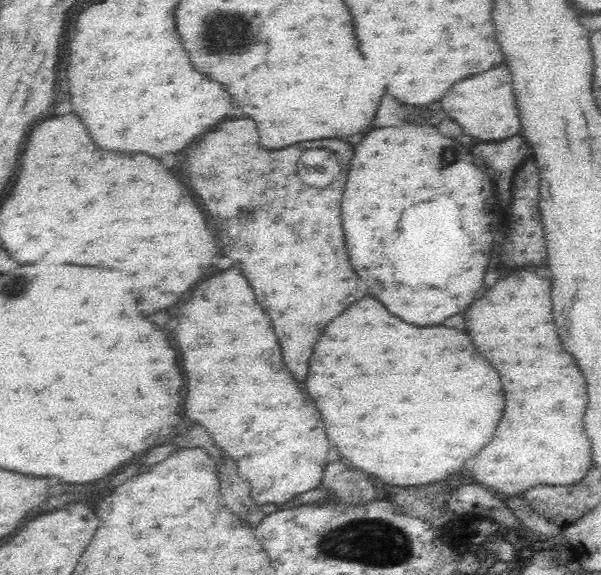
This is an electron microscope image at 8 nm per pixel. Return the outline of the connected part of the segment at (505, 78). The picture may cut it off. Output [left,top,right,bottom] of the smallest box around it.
[441,65,521,141]

